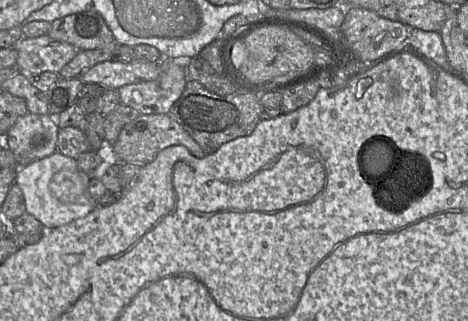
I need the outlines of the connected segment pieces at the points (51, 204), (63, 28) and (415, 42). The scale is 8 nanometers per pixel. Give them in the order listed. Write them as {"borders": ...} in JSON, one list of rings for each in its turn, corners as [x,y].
{"borders":[[[[58,151],[20,167],[16,173],[15,183],[23,192],[26,213],[39,220],[46,231],[83,218],[96,207],[88,191],[89,176],[78,168],[74,158]]],[[[85,10],[56,19],[48,35],[60,42],[69,43],[80,51],[100,49],[115,41],[104,18],[94,10]]],[[[411,29],[407,45],[412,47],[425,58],[433,61],[443,70],[452,72],[442,37],[439,32]]]]}

